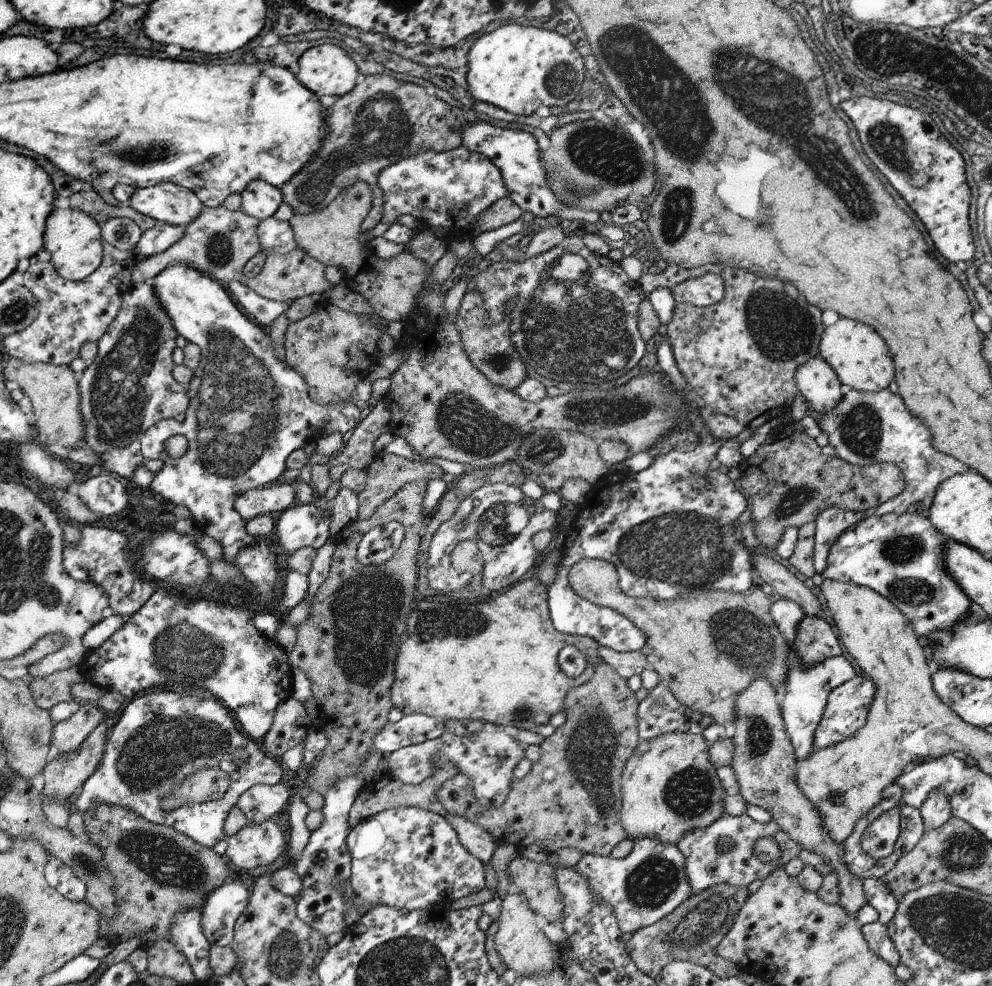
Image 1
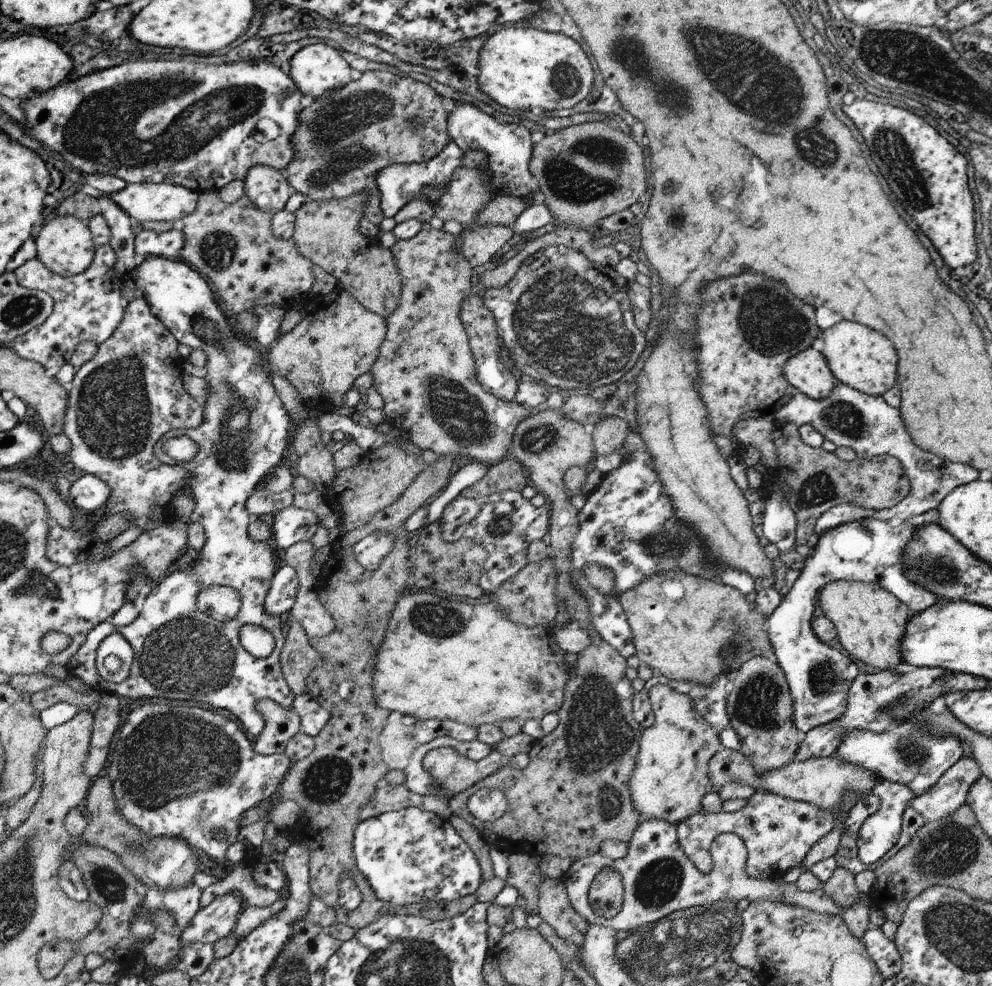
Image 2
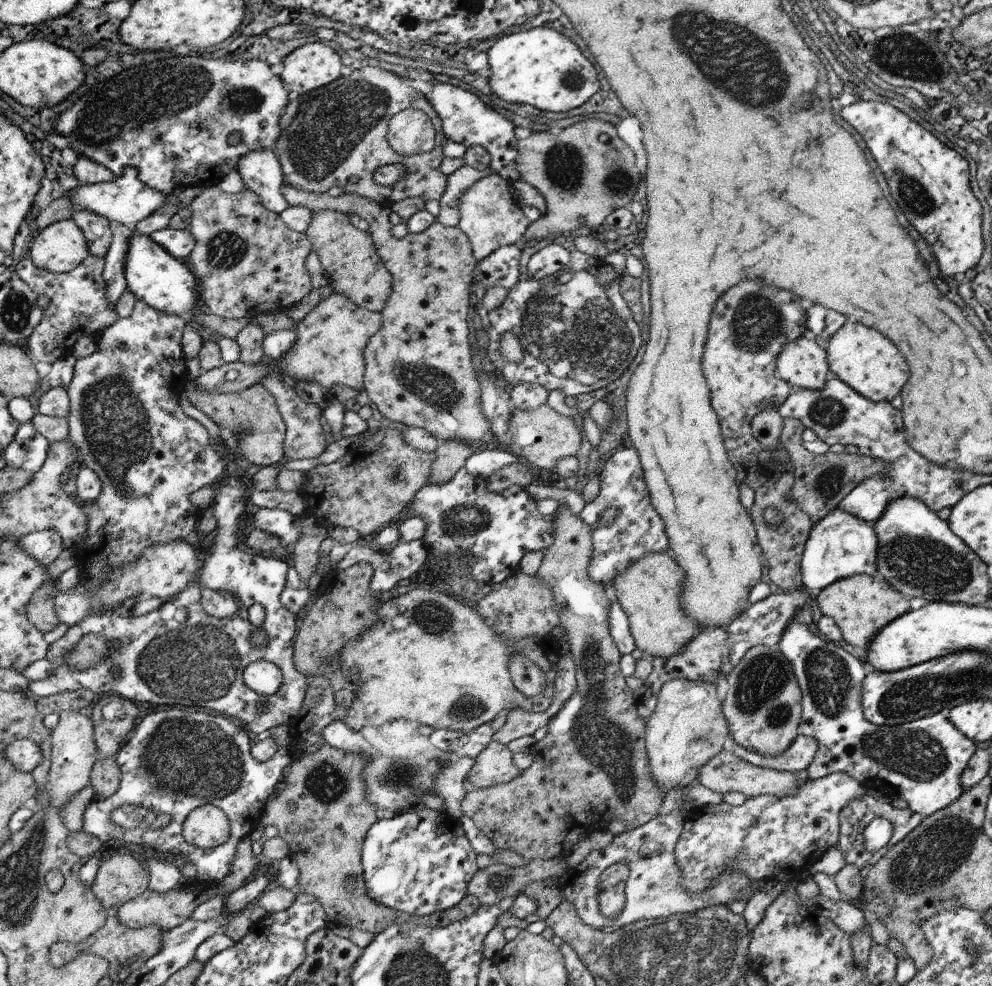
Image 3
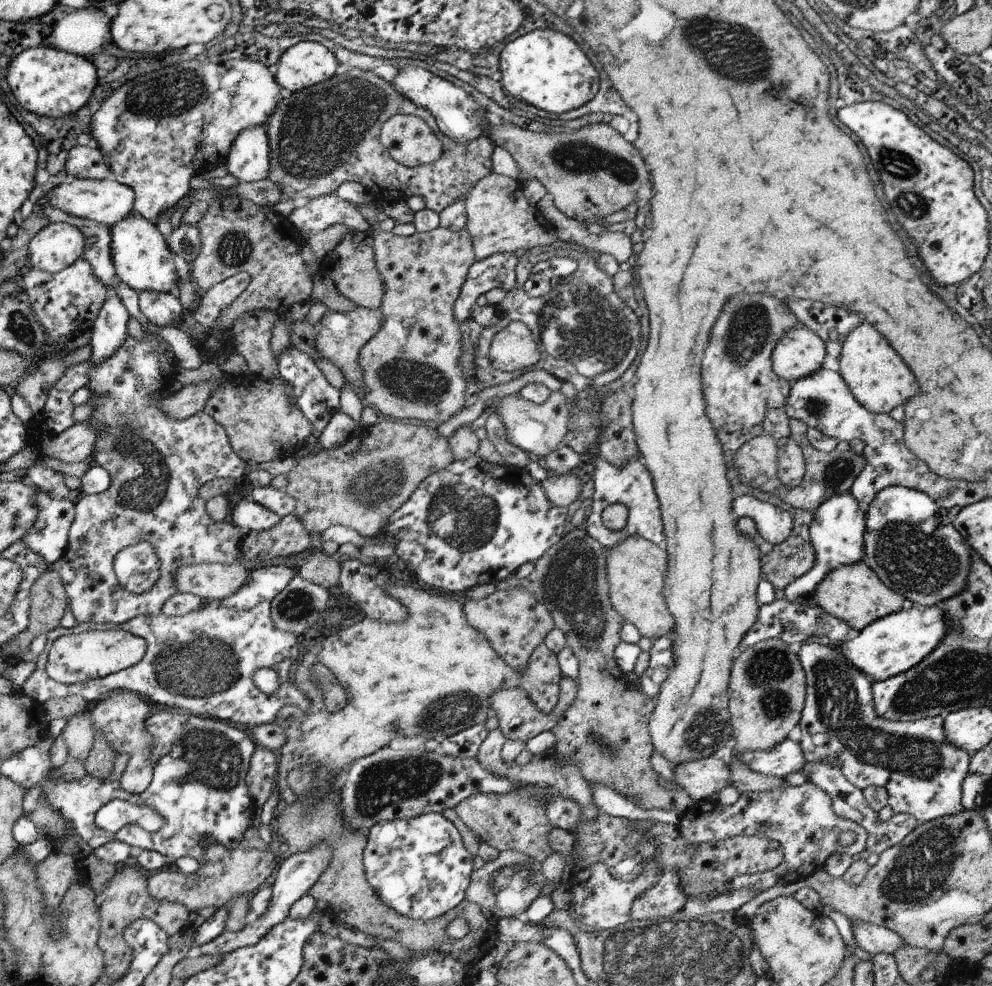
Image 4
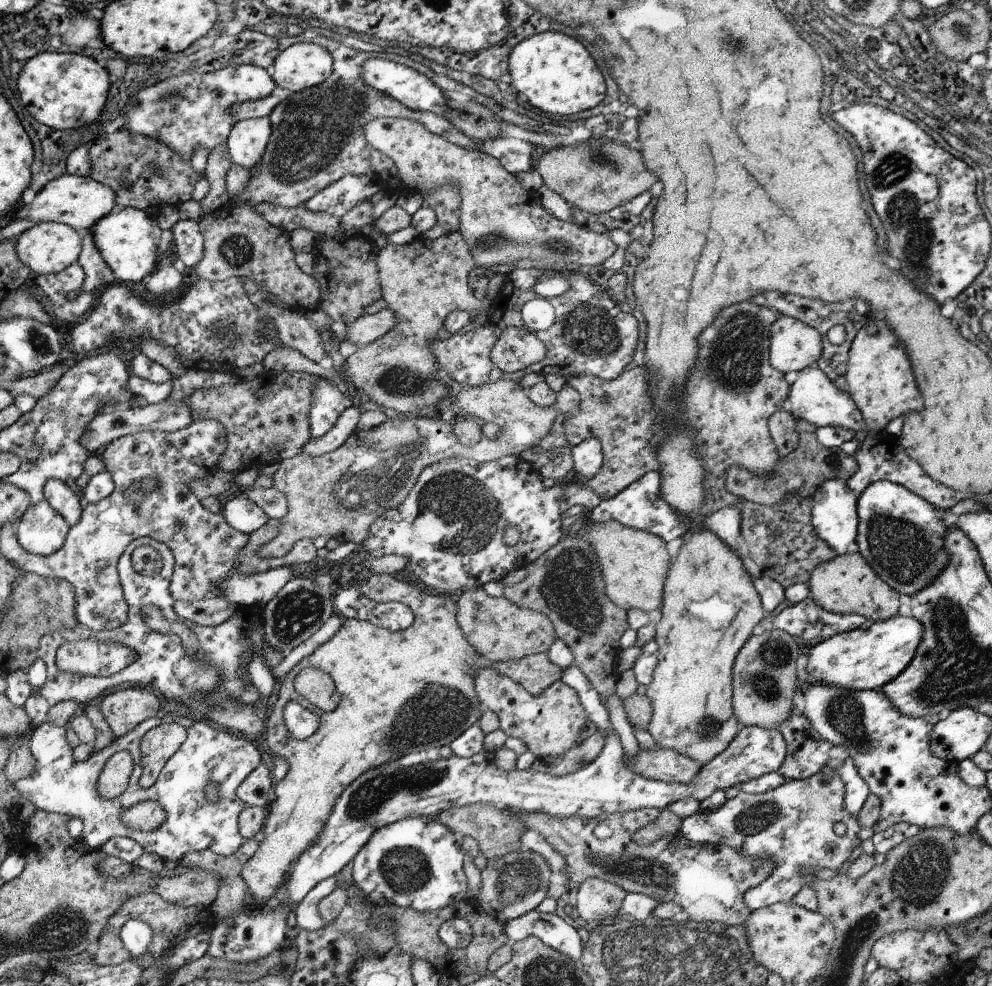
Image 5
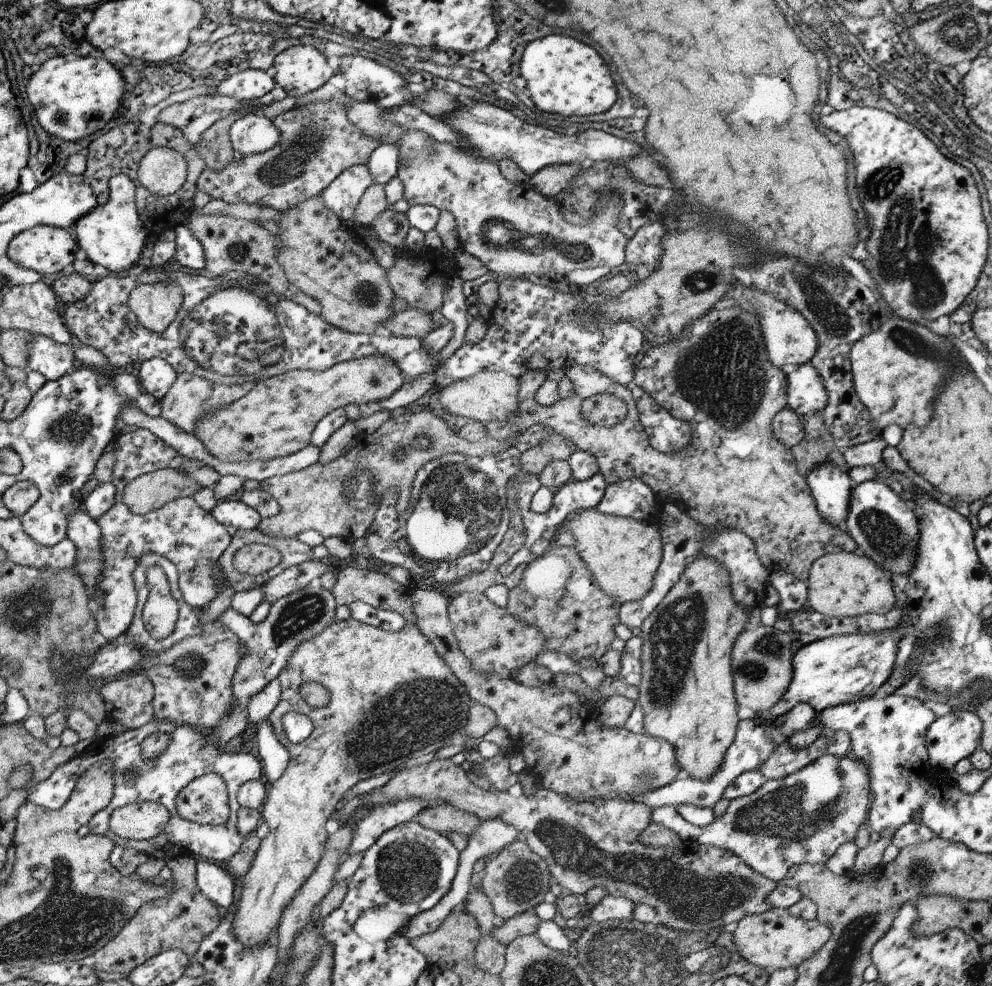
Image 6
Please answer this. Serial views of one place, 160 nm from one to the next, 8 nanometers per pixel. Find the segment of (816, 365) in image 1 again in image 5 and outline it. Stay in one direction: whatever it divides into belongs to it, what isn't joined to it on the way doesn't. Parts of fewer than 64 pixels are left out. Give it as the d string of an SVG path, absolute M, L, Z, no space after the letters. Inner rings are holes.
M779 315L771 324L770 334L770 364L784 375L791 370L798 372L810 365L815 365L822 354L821 334L814 327L807 325L796 317Z

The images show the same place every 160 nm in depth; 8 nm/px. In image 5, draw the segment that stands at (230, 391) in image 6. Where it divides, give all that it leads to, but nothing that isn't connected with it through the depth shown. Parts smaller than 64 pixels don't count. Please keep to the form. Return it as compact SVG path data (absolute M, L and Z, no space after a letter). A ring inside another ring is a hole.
M188 369L172 380L172 390L167 400L186 402L198 389L213 389L224 385L232 386L238 379L239 377L228 373Z

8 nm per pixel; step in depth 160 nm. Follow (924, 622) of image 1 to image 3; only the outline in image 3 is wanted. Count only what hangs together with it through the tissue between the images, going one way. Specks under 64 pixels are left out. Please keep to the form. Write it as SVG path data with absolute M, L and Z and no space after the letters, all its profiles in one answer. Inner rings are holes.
M837 507L811 529L801 561L802 586L818 594L842 578L860 574L879 577L878 544L880 540L872 523L838 510ZM793 617L786 626L780 640L776 644L776 648L780 650L782 656L788 660L788 664L792 666L796 682L801 690L802 718L800 718L800 725L798 726L797 732L799 735L810 736L810 738L816 738L816 740L818 740L818 752L816 752L816 756L814 756L812 764L806 768L809 781L817 780L833 773L846 772L848 776L852 776L854 780L858 780L862 786L870 791L885 795L890 800L902 798L904 802L908 803L909 809L916 812L917 815L924 816L925 818L927 816L931 816L934 812L938 812L938 810L941 810L942 808L946 808L946 806L952 804L954 800L958 800L958 798L960 798L964 792L960 782L960 776L962 772L964 772L964 768L968 765L970 758L974 755L976 747L974 742L964 736L964 734L962 734L962 732L960 732L960 730L958 730L958 728L956 728L956 726L954 726L954 724L952 724L946 716L941 713L932 714L928 717L908 722L904 726L884 727L871 724L868 720L866 720L866 718L864 718L860 698L860 687L862 687L864 678L867 676L864 671L863 663L860 662L860 660L857 660L855 656L852 656L850 651L846 651L844 648L836 646L836 644L833 644L832 642L828 643L828 640L824 640L824 638L820 638L820 636L816 636L813 632L810 632L808 626L801 621L797 621L795 617Z

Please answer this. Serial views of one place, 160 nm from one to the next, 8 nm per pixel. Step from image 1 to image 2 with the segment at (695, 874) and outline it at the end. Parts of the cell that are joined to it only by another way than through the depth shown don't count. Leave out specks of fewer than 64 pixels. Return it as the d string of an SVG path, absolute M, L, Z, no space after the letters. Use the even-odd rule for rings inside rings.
M756 791L747 804L734 812L700 810L677 824L677 842L691 863L706 874L711 871L712 841L724 833L739 836L747 848L747 873L753 879L778 879L787 870L800 865L808 851L835 826L832 811L804 800L787 799L772 793Z

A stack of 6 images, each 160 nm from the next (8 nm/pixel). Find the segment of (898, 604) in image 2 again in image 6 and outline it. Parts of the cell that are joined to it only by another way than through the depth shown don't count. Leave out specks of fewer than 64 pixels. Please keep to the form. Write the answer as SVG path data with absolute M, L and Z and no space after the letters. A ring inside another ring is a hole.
M830 553L818 558L810 568L808 583L806 584L807 607L819 614L843 618L856 617L867 613L888 614L896 606L896 594L893 588L892 575L874 563L874 560L855 553Z

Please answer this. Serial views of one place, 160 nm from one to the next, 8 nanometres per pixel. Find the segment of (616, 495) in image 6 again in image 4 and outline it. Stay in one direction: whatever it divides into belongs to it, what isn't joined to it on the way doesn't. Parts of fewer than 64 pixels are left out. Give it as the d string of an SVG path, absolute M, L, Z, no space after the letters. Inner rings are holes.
M592 451L588 453L586 460L594 464L594 486L592 506L588 508L586 519L582 522L582 528L589 533L602 547L610 549L620 542L630 538L630 536L642 536L642 538L656 545L664 545L664 526L662 526L662 518L660 518L660 502L658 496L654 492L654 484L652 484L652 476L646 470L639 456L632 456L626 464L622 464L620 468L612 466L610 462L596 458L599 453ZM606 504L624 504L628 510L628 518L626 526L622 530L612 531L606 529L602 524L602 512L606 508Z

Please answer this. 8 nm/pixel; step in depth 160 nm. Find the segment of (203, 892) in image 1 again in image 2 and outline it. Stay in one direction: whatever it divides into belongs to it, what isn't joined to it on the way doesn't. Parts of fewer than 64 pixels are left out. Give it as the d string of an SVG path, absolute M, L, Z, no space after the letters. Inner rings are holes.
M100 776L93 781L86 796L84 810L90 814L90 824L77 839L87 845L102 847L115 852L134 875L147 888L179 889L193 882L198 872L198 852L195 852L185 840L172 837L151 837L142 832L136 825L130 824L119 812L113 793L113 780L108 776Z

